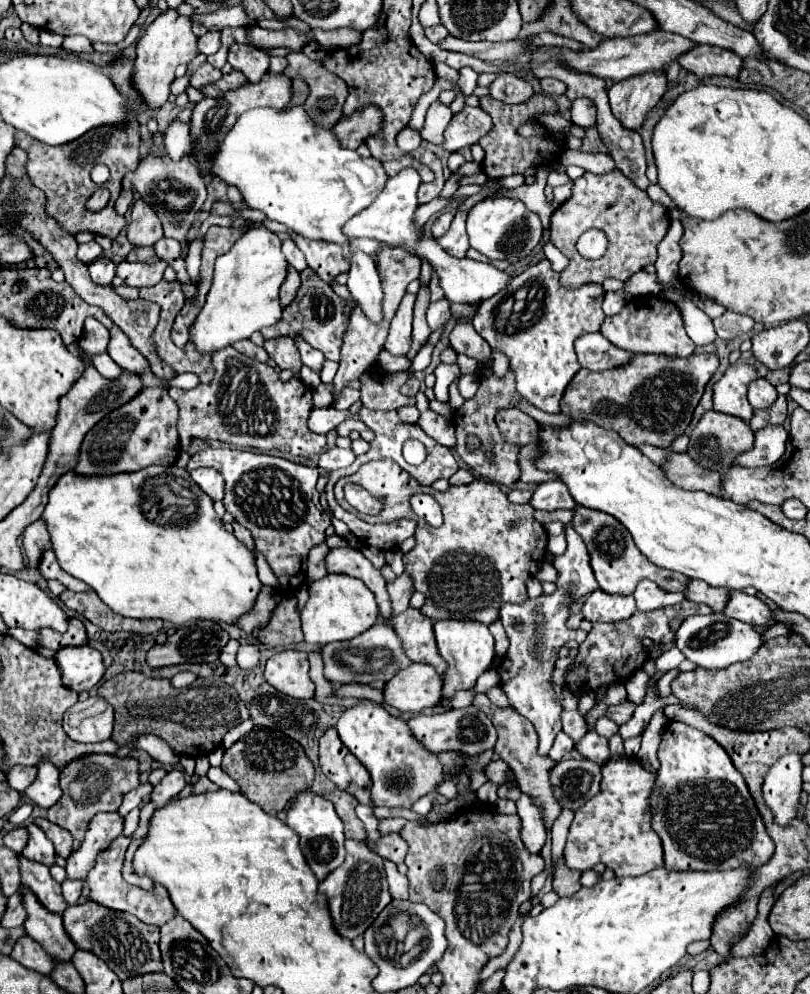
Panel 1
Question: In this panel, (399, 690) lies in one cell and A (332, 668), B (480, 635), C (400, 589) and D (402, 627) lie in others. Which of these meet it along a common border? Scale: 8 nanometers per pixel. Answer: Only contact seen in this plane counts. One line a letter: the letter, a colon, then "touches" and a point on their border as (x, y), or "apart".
A: touches (399, 671)
B: touches (442, 686)
C: apart
D: touches (430, 665)

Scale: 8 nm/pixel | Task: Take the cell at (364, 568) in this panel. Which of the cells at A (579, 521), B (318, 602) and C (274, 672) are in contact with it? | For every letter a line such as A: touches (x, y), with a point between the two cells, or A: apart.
A: apart
B: touches (361, 582)
C: apart

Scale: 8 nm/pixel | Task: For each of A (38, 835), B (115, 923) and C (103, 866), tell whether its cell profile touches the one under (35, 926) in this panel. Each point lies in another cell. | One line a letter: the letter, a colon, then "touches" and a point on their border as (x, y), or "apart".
A: apart
B: touches (67, 934)
C: apart

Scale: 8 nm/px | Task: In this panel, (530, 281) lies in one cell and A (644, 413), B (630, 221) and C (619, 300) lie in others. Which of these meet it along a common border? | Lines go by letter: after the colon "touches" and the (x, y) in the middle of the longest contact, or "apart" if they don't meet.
A: touches (565, 389)
B: touches (577, 287)
C: touches (601, 305)

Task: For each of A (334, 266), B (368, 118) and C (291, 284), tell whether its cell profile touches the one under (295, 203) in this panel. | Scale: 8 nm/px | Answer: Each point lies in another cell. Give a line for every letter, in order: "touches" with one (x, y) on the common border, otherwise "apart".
A: touches (331, 242)
B: touches (339, 141)
C: apart

